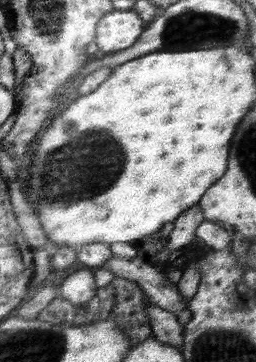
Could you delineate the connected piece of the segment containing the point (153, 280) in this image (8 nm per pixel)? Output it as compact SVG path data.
M113 253L111 258L100 268L110 270L115 277L137 282L146 292L149 303L157 305L170 313L178 313L189 308L189 300L179 294L177 284L171 284L167 274L155 266L135 258L125 260Z

